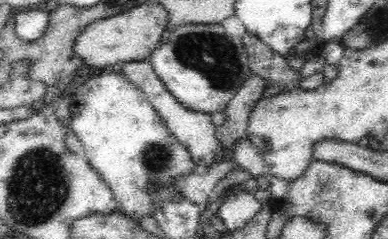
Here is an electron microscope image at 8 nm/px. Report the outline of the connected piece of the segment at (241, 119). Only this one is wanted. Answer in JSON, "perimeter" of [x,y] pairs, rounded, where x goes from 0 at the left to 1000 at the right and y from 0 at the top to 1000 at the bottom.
{"perimeter":[[[647,305],[639,326],[580,448],[580,515],[557,536],[559,590],[577,628],[603,611],[608,590],[634,565],[644,464],[660,427],[673,418],[678,381],[691,360],[680,326],[668,322],[668,314]]]}

